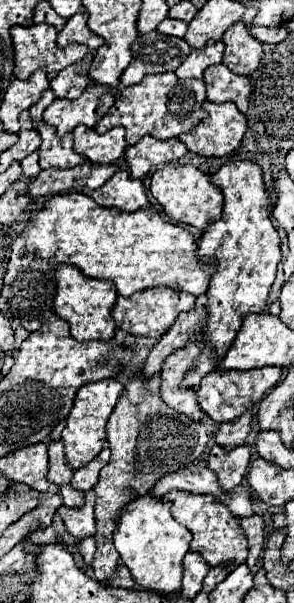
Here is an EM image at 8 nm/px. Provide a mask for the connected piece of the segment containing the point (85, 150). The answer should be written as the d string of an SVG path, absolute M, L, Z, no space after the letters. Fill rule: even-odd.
M86 125L74 127L74 151L92 163L114 163L126 149L124 129L114 127L104 135L98 135Z

